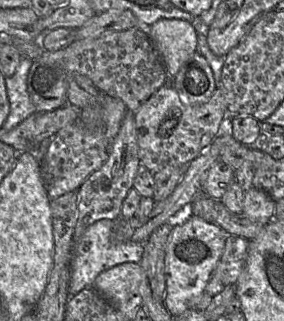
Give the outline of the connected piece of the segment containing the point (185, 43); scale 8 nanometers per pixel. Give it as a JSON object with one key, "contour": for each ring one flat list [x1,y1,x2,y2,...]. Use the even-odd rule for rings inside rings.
{"contour":[[162,18,146,27,167,74,174,77,180,67,197,52,197,32,183,19]]}

